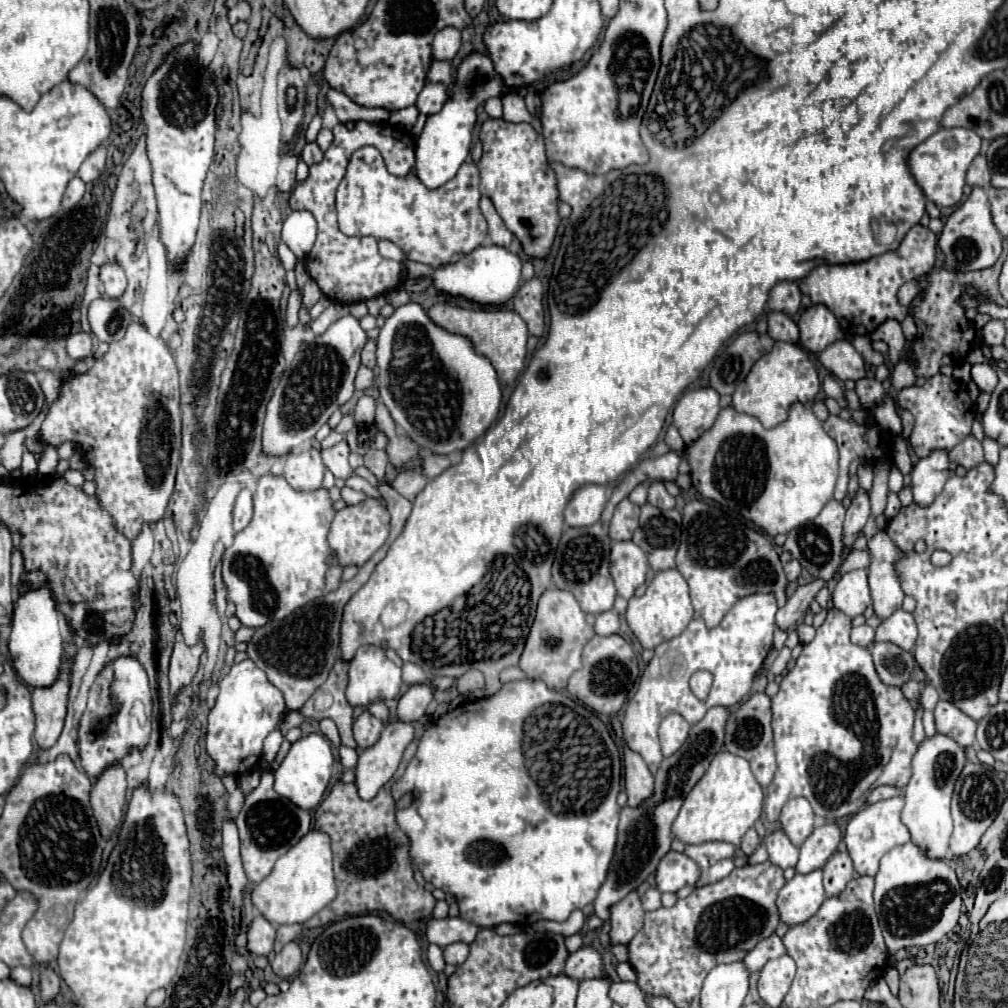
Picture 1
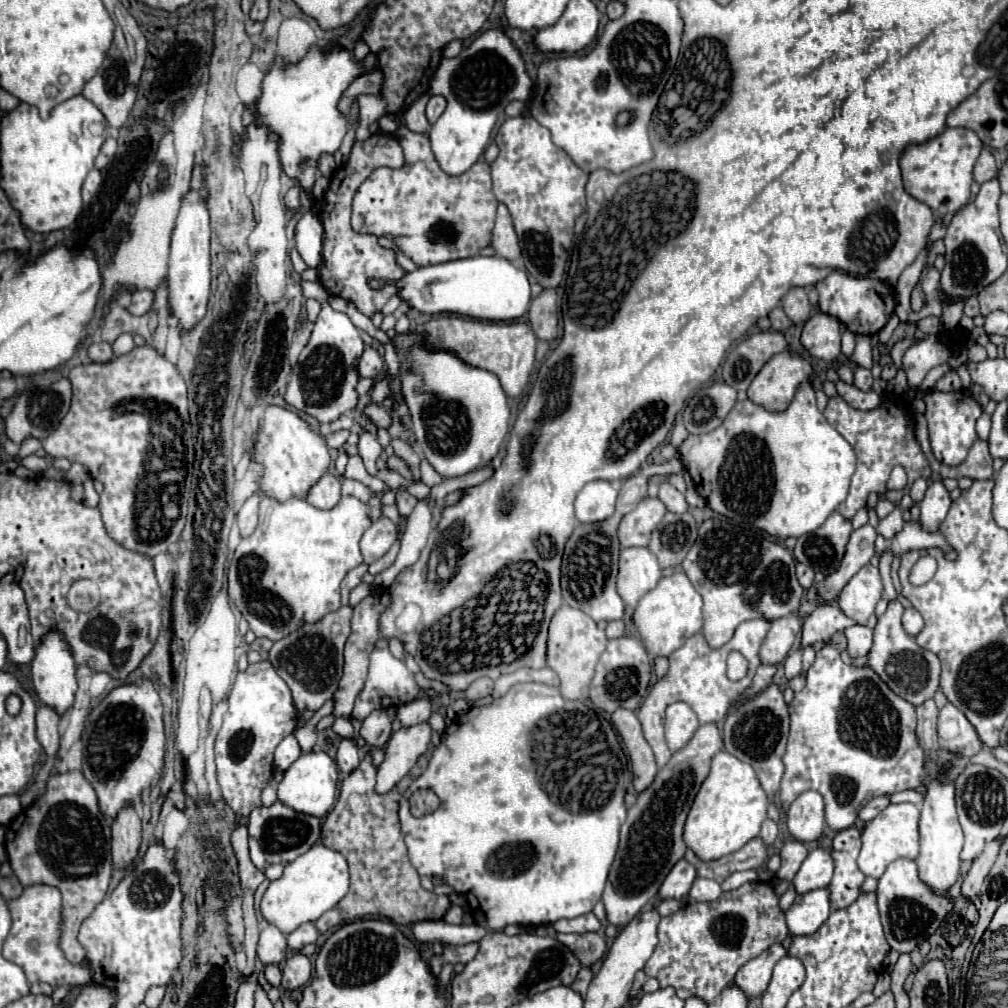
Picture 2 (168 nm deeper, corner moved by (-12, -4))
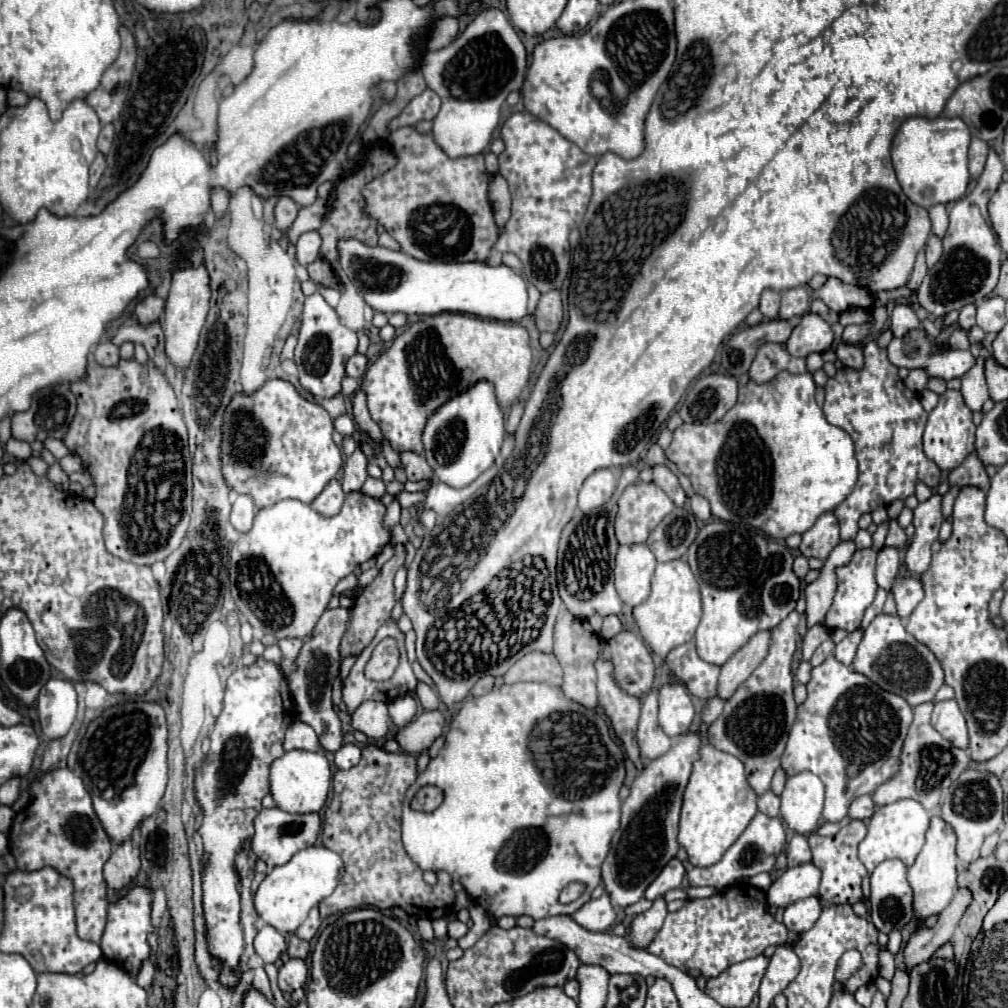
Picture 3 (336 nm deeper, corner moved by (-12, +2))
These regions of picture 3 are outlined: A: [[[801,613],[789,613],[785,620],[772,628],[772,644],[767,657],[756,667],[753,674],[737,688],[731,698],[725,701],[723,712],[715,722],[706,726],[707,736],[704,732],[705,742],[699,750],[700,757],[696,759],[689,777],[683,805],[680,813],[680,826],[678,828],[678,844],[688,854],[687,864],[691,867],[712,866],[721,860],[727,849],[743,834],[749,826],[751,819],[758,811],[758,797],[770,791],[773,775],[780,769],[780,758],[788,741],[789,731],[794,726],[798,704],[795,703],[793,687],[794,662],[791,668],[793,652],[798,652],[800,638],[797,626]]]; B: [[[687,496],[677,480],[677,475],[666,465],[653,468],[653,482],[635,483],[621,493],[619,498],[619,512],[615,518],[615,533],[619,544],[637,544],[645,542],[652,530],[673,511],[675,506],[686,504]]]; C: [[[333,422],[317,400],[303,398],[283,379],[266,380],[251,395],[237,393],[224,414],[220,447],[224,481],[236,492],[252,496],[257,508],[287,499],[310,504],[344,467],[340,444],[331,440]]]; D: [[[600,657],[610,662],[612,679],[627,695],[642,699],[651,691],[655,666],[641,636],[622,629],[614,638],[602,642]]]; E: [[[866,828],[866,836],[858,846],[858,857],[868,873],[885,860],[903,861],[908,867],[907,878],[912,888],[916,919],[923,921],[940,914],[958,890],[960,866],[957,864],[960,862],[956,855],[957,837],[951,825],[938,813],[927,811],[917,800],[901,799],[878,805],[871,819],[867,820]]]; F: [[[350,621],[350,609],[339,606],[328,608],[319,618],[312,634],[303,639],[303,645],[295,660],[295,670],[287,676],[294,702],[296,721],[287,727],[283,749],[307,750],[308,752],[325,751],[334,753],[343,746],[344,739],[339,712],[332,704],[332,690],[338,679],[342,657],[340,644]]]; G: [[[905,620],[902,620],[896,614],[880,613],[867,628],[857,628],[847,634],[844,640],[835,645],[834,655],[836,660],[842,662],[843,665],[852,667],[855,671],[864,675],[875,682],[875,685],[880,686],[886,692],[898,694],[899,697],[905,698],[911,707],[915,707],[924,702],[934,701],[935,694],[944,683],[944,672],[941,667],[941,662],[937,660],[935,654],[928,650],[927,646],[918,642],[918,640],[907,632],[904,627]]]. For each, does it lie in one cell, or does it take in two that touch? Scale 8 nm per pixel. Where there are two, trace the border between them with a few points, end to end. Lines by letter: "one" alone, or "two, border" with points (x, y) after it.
A: two, border (706, 741), (718, 749), (734, 755), (742, 763), (746, 780), (758, 796)
B: two, border (653, 481), (664, 493), (675, 505)
C: one
D: one
E: two, border (933, 814), (926, 829), (922, 848), (909, 867)
F: two, border (296, 719), (306, 723), (314, 731), (319, 745), (323, 749)
G: two, border (864, 629), (857, 647), (852, 664)

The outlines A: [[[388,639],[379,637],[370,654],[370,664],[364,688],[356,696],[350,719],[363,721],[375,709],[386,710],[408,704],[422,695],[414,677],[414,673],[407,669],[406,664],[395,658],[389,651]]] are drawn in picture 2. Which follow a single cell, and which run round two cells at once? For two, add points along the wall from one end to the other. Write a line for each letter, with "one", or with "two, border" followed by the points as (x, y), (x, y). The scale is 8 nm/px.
A: one

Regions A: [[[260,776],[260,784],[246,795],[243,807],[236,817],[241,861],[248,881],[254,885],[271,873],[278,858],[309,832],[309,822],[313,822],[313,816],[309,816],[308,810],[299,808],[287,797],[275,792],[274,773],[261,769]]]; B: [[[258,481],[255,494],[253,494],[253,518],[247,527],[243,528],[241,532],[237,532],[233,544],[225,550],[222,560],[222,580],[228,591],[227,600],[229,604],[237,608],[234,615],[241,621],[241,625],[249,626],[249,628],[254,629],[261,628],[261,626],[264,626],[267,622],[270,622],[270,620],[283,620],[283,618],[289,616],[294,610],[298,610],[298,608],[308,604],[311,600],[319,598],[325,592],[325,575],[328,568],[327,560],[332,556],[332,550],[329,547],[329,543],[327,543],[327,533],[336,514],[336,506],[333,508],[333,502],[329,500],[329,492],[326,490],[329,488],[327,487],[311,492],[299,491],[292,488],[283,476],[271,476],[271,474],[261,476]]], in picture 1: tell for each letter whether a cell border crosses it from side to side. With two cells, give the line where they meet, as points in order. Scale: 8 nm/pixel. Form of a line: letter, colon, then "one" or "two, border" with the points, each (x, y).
A: one
B: one

